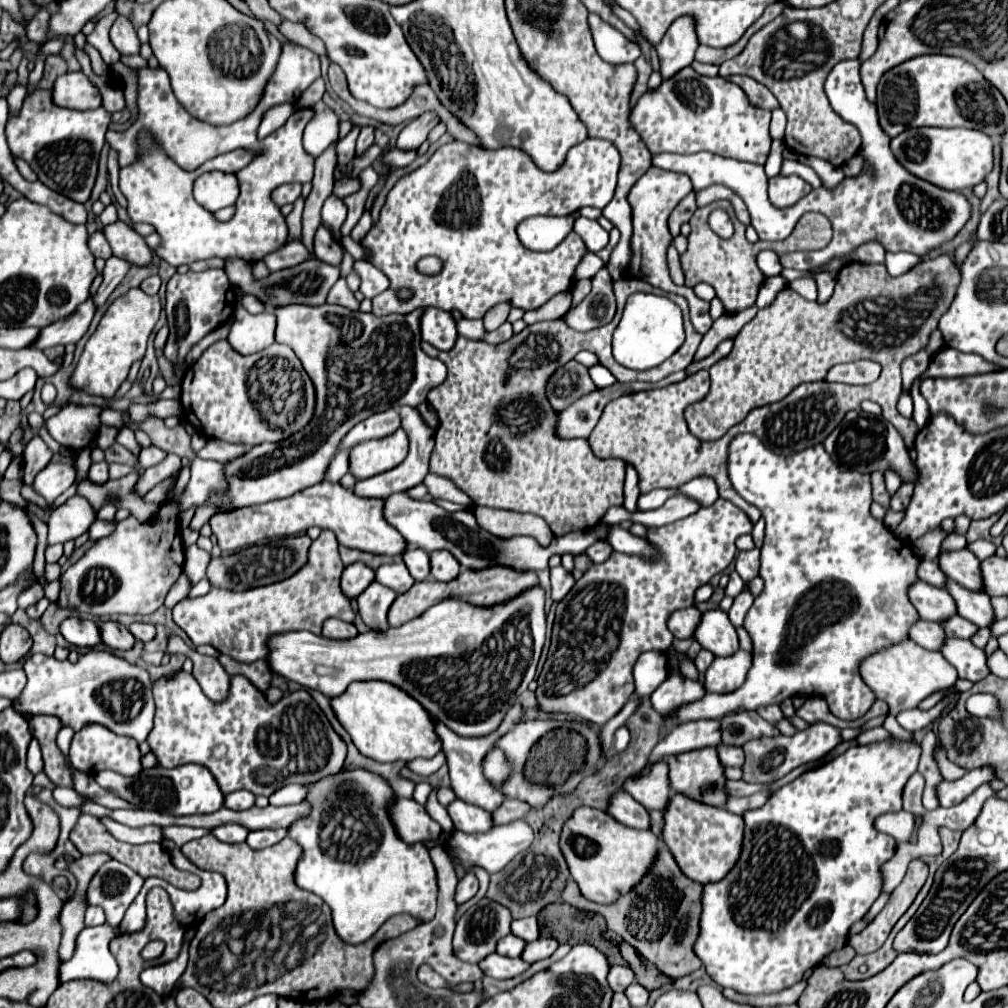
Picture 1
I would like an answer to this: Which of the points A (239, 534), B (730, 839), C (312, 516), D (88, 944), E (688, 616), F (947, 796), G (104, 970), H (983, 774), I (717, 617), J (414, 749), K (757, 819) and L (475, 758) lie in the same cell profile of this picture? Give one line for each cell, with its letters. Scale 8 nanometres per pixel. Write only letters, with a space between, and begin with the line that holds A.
A C
B
D G
E
F H
I
J
K
L

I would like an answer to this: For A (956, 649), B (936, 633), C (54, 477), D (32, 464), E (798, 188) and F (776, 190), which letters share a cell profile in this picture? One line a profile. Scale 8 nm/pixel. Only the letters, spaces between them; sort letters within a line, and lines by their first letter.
A
B
C
D
E F

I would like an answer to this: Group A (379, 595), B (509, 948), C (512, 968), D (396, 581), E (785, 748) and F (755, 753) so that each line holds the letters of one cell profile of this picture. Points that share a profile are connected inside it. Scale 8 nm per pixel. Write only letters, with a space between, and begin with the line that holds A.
A
B
C
D
E F

